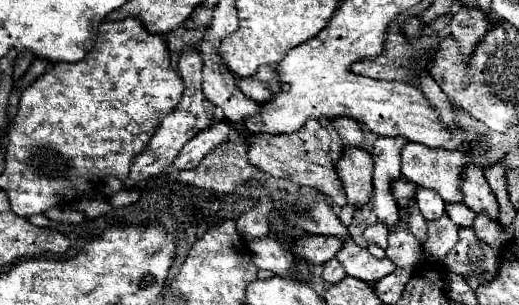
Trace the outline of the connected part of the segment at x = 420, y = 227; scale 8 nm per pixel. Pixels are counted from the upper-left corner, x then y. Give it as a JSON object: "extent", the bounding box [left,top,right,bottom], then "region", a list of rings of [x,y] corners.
{"extent":[408,201,426,243],"region":[[[412,201],[412,209],[408,209],[408,229],[416,235],[420,243],[426,239],[426,219],[416,209],[416,201]]]}

